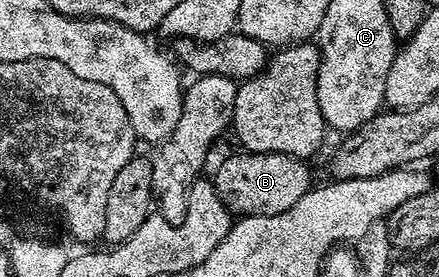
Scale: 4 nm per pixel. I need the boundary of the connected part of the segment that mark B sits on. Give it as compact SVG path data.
M237 150L234 156L227 157L218 166L217 173L211 176L211 183L223 206L227 206L234 217L274 216L283 214L283 210L291 210L291 206L314 187L315 180L305 164L308 163L304 159L287 154Z

